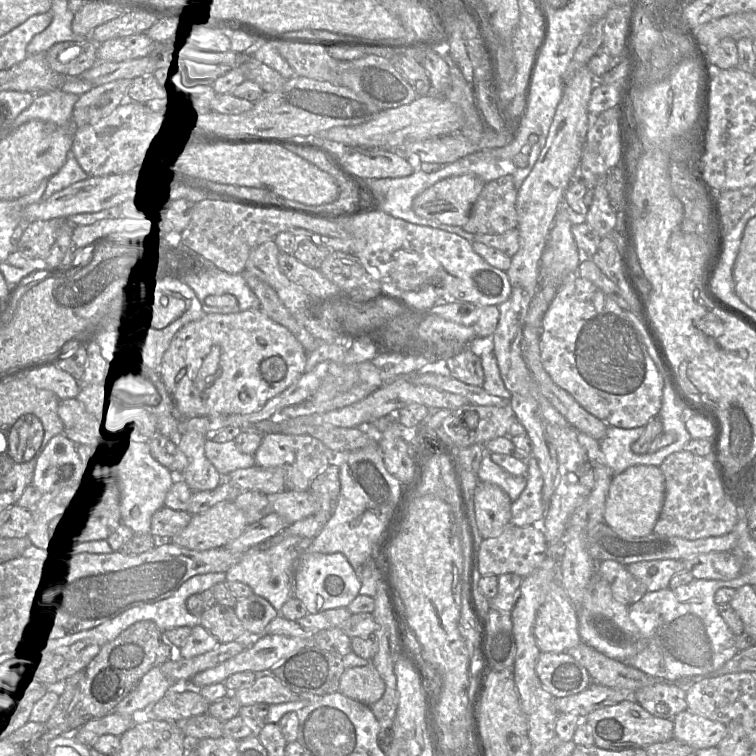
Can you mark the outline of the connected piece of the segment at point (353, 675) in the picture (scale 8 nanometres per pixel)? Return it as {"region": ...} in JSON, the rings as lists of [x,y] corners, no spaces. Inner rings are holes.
{"region":[[[369,663],[369,665],[363,667],[345,669],[340,678],[338,692],[371,706],[383,696],[385,682],[376,668]]]}

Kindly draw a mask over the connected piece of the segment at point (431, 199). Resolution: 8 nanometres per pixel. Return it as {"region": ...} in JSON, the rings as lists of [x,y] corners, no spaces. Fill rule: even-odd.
{"region":[[[471,174],[442,179],[418,194],[412,209],[423,218],[462,227],[484,184]]]}

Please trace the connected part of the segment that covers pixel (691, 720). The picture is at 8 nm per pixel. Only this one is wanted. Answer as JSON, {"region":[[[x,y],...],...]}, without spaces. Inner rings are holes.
{"region":[[[688,709],[673,718],[673,725],[673,737],[694,750],[717,746],[727,733],[725,724],[696,715]]]}

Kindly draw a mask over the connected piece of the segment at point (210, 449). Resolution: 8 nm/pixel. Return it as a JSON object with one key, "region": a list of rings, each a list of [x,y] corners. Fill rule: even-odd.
{"region":[[[206,439],[204,450],[207,459],[222,477],[237,469],[255,466],[254,456],[239,451],[234,441],[217,443]]]}

